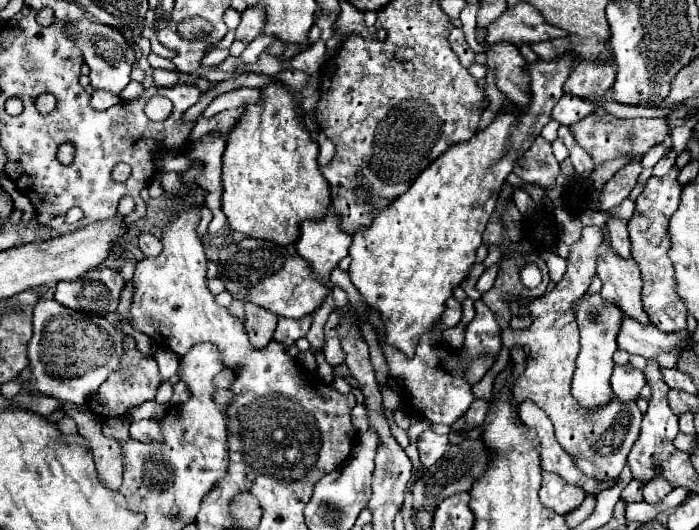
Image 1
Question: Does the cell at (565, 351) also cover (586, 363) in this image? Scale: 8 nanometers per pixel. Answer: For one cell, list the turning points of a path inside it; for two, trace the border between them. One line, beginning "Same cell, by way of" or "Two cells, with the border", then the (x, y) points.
Two cells, with the border (575, 313), (576, 323), (578, 324), (580, 334), (580, 350), (575, 362), (575, 371), (573, 374), (573, 381), (571, 384), (571, 392), (578, 402)

